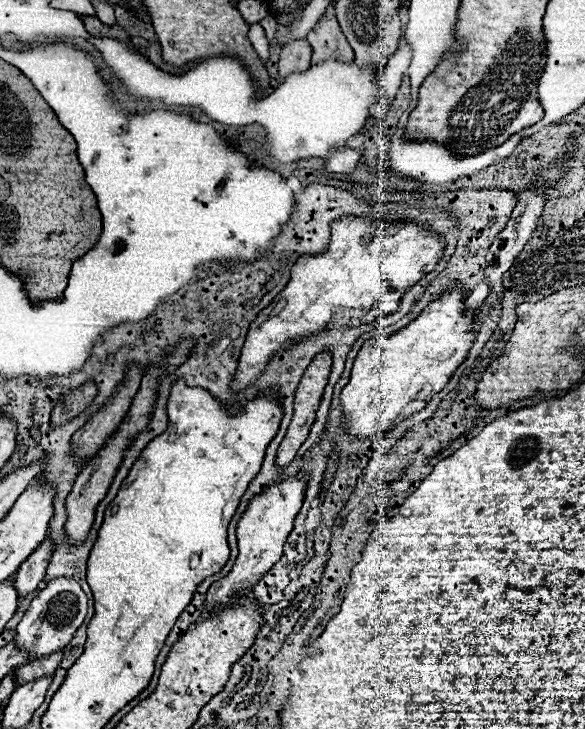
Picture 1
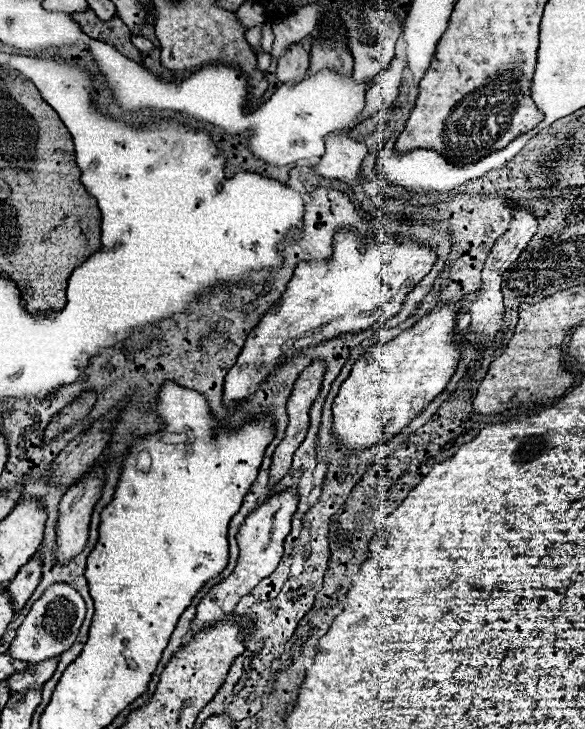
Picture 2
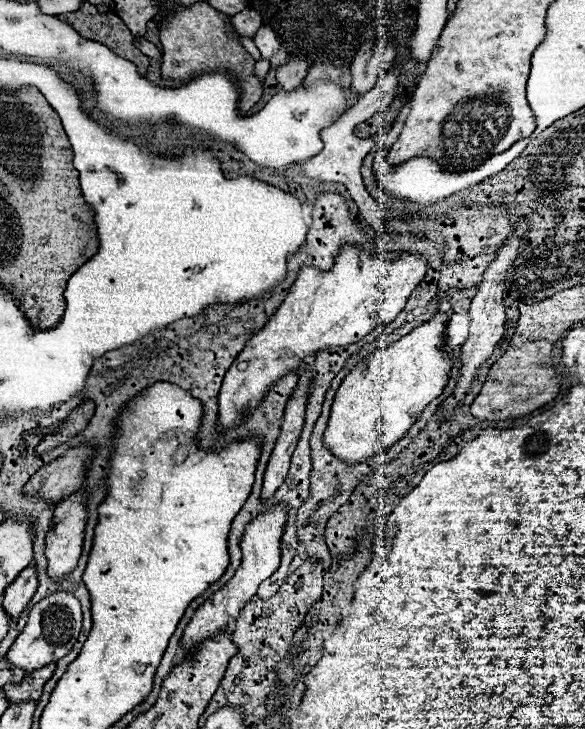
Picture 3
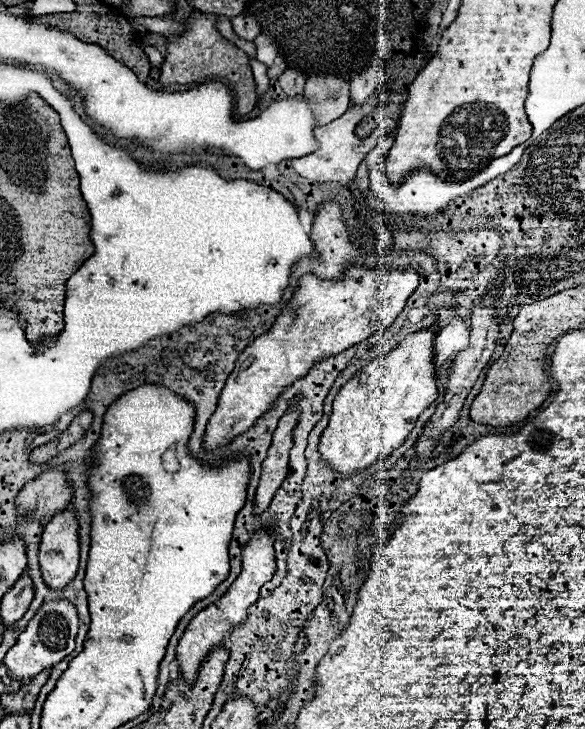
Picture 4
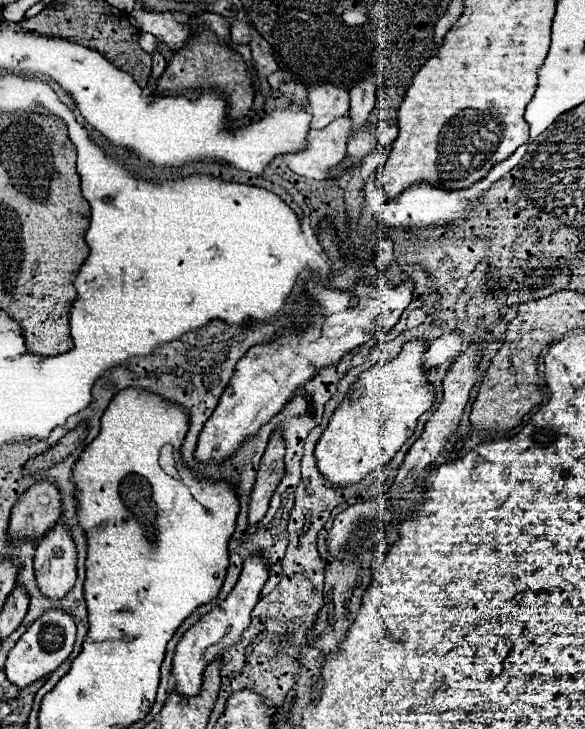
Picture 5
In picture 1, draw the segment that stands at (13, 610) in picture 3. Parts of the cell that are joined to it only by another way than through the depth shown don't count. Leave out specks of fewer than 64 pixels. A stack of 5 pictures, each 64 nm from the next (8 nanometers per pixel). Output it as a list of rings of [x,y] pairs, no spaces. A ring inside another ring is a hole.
[[[46,536],[40,546],[30,554],[30,558],[26,558],[26,562],[22,562],[22,566],[18,568],[16,574],[16,590],[20,594],[20,598],[24,598],[28,592],[36,590],[38,584],[44,580],[48,562],[52,558],[56,550],[56,544],[50,540],[50,536]]]

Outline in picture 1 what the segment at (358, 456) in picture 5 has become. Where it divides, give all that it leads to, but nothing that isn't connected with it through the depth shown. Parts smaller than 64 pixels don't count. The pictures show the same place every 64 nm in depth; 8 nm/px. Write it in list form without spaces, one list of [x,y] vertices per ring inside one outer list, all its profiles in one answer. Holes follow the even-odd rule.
[[[456,286],[432,300],[416,320],[396,334],[364,342],[354,360],[350,382],[340,394],[350,434],[374,436],[376,432],[394,428],[406,416],[422,410],[448,384],[478,334],[474,316],[468,318],[466,296],[466,288]]]

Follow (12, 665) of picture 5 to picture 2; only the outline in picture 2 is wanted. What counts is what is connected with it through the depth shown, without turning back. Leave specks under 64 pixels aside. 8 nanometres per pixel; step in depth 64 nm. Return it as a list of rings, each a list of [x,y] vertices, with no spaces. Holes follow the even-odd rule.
[[[66,582],[52,584],[32,604],[22,626],[18,628],[16,638],[10,644],[10,654],[14,654],[14,658],[24,660],[28,664],[36,664],[36,662],[60,656],[62,652],[66,652],[76,642],[78,630],[84,622],[84,614],[86,614],[86,604],[72,584],[66,584]]]

